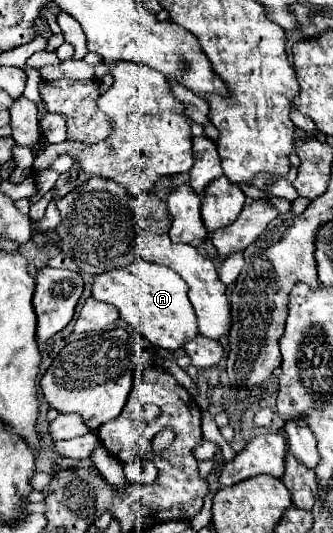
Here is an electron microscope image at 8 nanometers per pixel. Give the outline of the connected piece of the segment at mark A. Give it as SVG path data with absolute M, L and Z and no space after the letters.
M134 261L126 269L114 269L94 277L92 297L110 303L118 309L120 317L135 332L150 341L154 347L178 351L198 335L196 315L188 299L188 285L168 267L148 261Z

